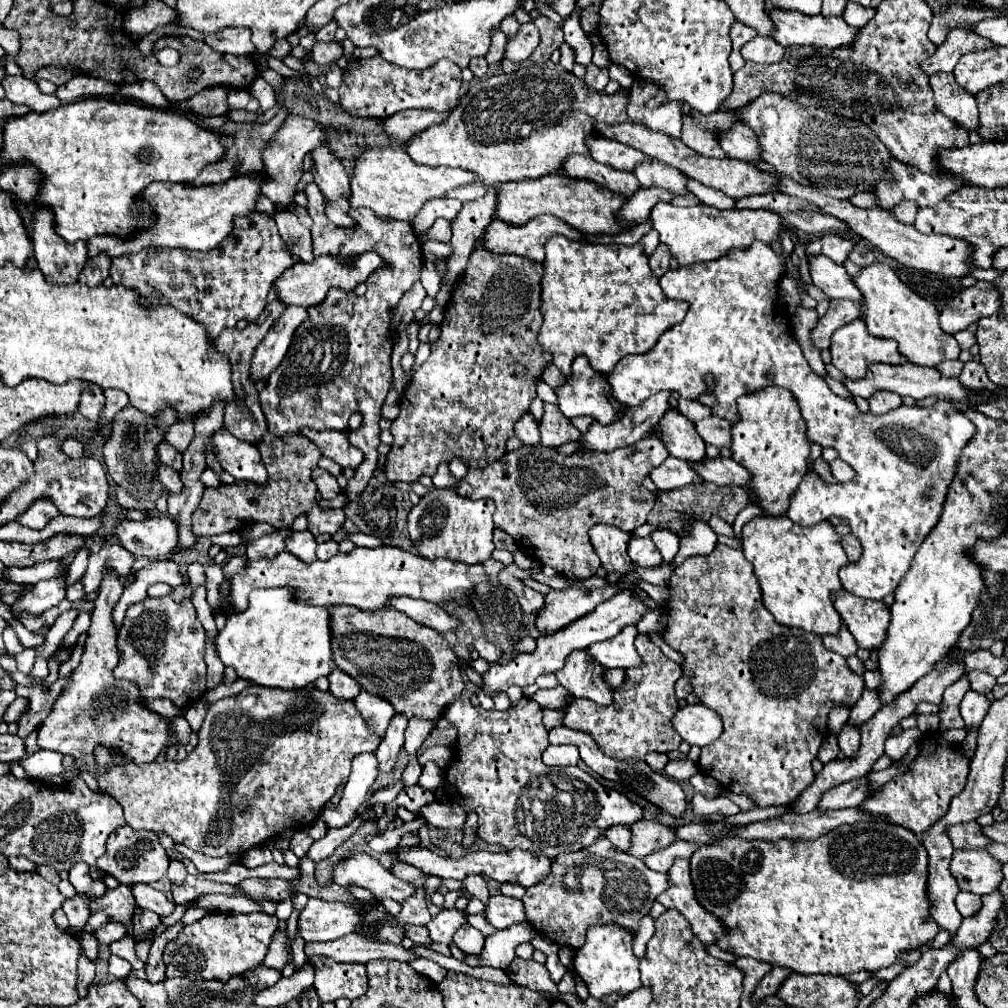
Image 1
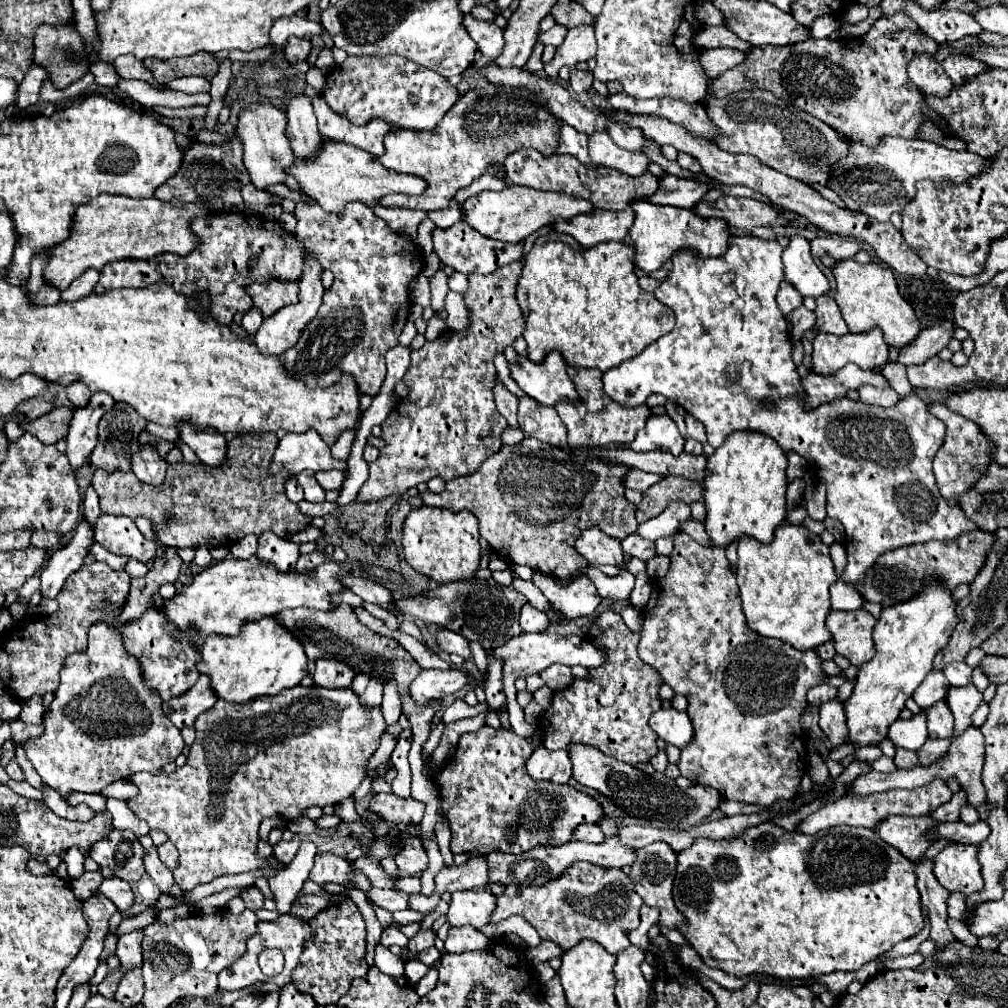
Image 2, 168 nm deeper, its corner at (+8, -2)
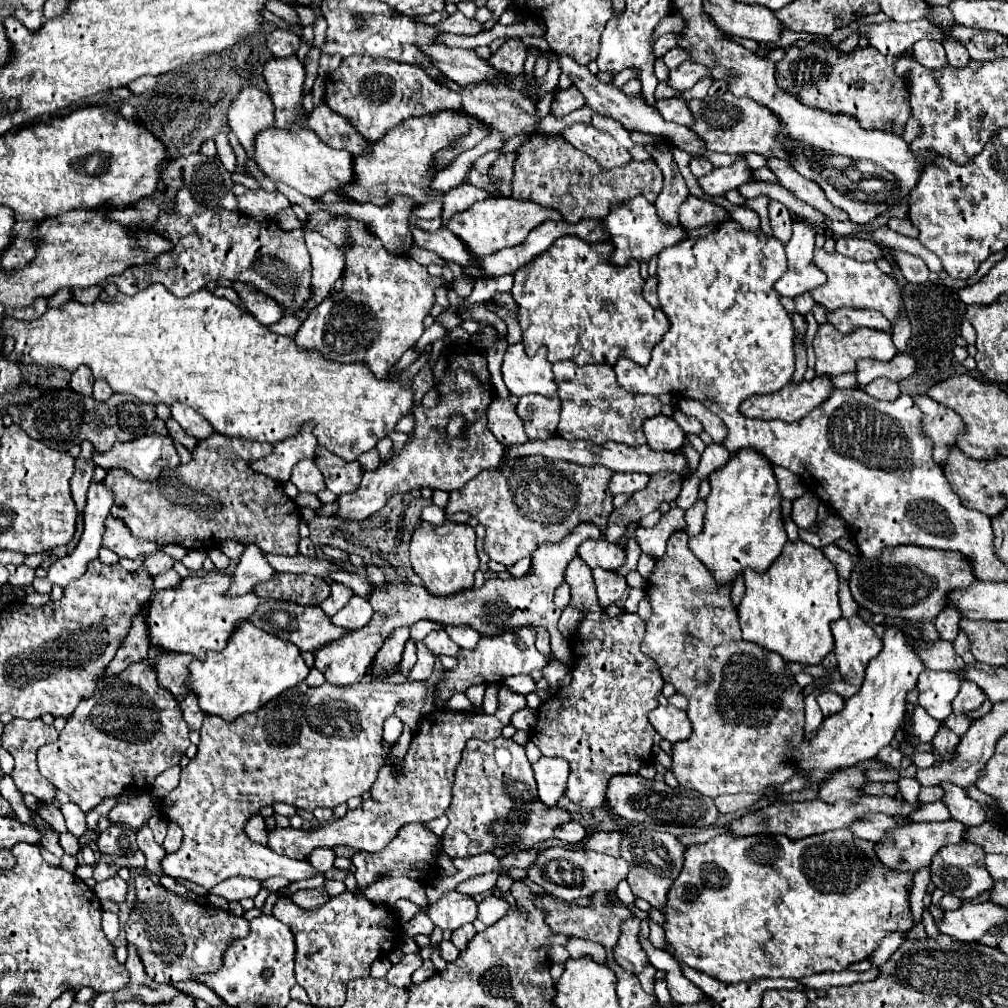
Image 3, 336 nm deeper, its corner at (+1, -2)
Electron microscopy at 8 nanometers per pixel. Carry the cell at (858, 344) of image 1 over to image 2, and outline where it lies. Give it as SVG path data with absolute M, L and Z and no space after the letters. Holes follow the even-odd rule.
M876 327L872 331L864 331L860 335L848 333L844 337L830 335L830 333L816 333L816 337L812 341L812 347L814 347L814 351L812 351L812 371L820 373L820 375L832 375L848 363L856 363L858 367L864 367L864 369L874 369L874 367L880 367L888 361L888 345L884 343L882 331L876 329Z

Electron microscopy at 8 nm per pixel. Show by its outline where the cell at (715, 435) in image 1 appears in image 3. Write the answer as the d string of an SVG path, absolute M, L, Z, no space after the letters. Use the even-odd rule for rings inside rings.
M675 409L673 419L679 423L679 427L681 427L685 433L695 433L695 435L699 435L699 433L703 431L703 425L701 425L695 417L685 415L681 409Z

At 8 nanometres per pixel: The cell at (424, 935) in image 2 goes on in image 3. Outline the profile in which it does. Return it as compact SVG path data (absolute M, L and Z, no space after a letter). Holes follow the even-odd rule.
M419 951L405 955L399 963L395 963L389 973L387 973L387 981L395 983L397 987L409 987L411 983L411 975L415 969L419 969L423 965L423 957Z

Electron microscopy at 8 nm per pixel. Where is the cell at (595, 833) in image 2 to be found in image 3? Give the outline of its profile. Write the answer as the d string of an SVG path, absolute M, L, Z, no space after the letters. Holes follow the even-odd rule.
M569 821L569 823L565 823L555 835L557 835L561 841L567 841L567 843L581 843L583 839L587 839L589 831L587 831L581 823Z

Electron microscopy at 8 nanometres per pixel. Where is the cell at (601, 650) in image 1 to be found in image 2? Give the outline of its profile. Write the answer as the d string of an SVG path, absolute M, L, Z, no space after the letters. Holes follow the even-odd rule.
M520 633L516 639L508 639L508 643L496 647L492 651L492 657L502 659L504 667L502 667L502 675L504 675L504 693L508 697L508 701L516 701L516 689L514 689L514 681L518 677L528 677L528 675L536 675L540 671L544 671L546 667L554 665L554 663L562 663L562 665L582 665L582 667L600 667L604 663L604 651L596 649L588 639L584 637L576 637L576 635L550 635L550 633Z

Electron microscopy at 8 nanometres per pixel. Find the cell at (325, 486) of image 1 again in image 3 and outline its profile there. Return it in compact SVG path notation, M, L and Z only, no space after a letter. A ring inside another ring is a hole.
M303 459L303 463L295 465L295 471L291 473L291 483L295 483L299 491L309 491L309 493L319 493L325 489L323 475L317 469L317 465L311 463L311 459Z

